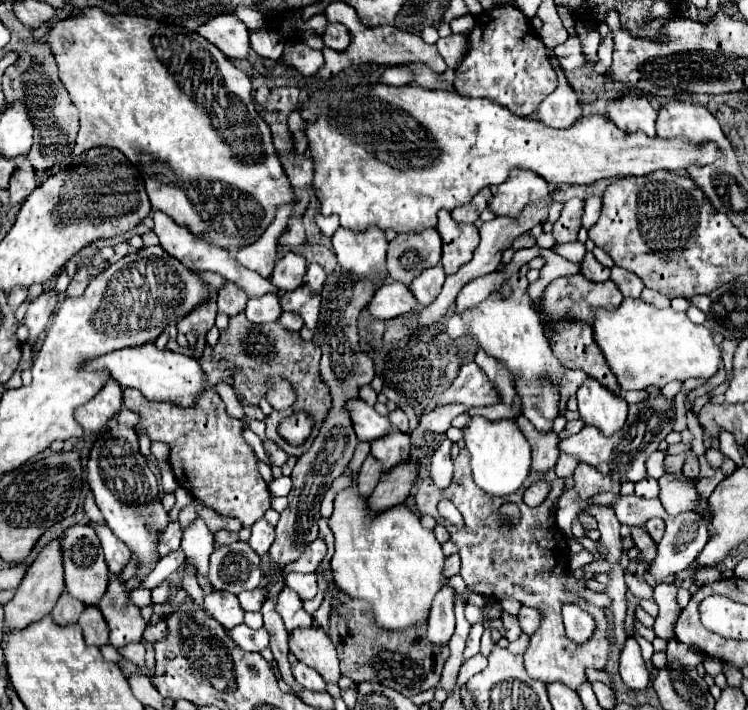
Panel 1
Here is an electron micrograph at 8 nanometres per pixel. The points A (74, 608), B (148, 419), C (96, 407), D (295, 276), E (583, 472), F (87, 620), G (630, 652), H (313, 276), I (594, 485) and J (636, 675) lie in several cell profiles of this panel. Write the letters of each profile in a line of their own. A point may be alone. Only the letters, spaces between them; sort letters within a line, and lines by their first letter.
A
B
C
D
E I
F
G J
H

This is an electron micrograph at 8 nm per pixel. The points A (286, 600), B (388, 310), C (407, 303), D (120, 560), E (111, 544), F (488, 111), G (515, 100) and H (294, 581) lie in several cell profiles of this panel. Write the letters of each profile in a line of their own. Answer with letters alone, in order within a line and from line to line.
A
B C
D E
F
G
H

